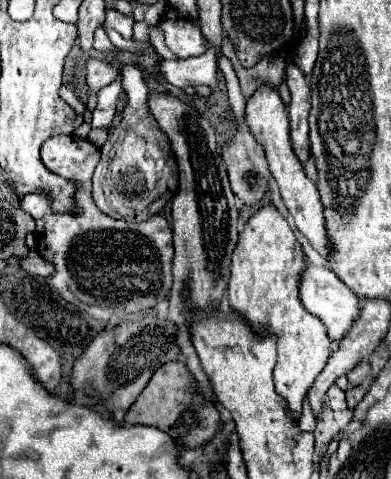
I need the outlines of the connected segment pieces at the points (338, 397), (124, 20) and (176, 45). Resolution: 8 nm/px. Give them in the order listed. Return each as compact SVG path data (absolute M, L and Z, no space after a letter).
M330 388L328 398L330 398L332 410L344 410L346 408L346 392L342 388Z
M114 8L106 10L104 26L120 32L122 38L130 38L130 36L132 36L132 24L134 24L134 18L132 18L132 16L124 16L124 14L120 14L120 12L114 10Z
M168 10L162 14L158 26L164 30L166 46L180 58L184 56L198 56L204 52L204 42L202 42L202 32L200 26L174 10Z

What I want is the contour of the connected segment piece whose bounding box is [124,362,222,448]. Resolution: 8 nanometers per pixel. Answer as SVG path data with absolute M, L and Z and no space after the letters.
M182 362L164 364L154 372L144 392L136 398L132 408L126 412L126 424L146 424L154 426L174 440L182 442L186 448L206 444L222 430L220 412L214 402L206 402L206 396L200 392L192 372Z

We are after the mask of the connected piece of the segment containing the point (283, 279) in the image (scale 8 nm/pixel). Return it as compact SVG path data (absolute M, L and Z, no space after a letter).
M274 204L258 208L238 236L238 244L230 264L230 306L252 322L254 330L272 332L278 336L278 362L274 368L274 384L280 396L290 404L292 416L298 420L302 398L314 384L316 376L328 362L330 338L324 322L312 316L300 300L300 280L308 266L302 244L296 240L288 220Z

